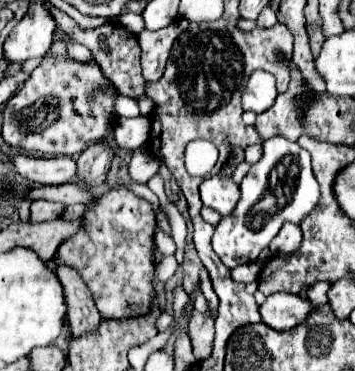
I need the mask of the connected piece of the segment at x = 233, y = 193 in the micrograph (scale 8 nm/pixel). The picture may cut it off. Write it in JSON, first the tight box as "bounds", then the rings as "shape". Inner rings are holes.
{"bounds":[200,161,240,217],"shape":[[[228,161],[218,175],[204,179],[200,185],[202,203],[206,207],[216,209],[222,217],[228,217],[232,213],[232,209],[236,207],[236,201],[240,199],[240,189],[230,179],[230,173],[234,171],[234,167],[236,165],[232,161]]]}

